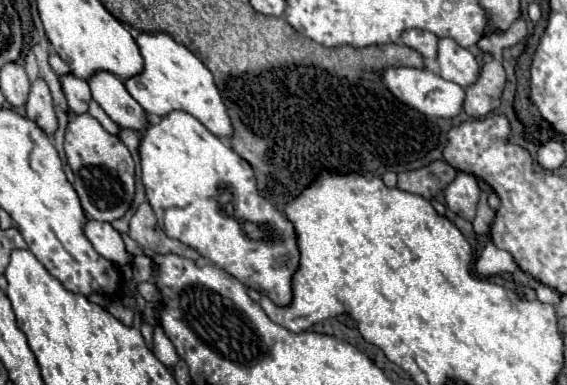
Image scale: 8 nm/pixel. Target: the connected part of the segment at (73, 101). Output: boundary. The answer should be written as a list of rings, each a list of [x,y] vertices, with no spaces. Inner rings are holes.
[[[74,75],[60,77],[60,81],[62,81],[64,93],[66,93],[70,111],[72,111],[74,115],[82,115],[82,113],[86,113],[86,111],[88,111],[88,103],[90,103],[90,99],[92,99],[88,83],[86,83],[84,79],[74,77]]]

